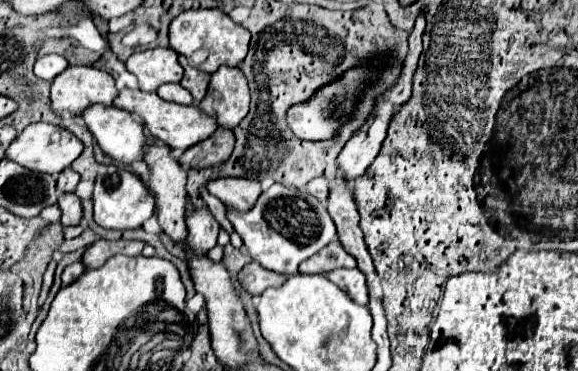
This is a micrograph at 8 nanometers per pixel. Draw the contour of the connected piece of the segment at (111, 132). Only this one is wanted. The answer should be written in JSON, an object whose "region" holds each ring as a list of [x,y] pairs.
{"region":[[[91,104],[81,118],[107,156],[123,164],[143,160],[145,126],[133,122],[129,112],[115,106]]]}

